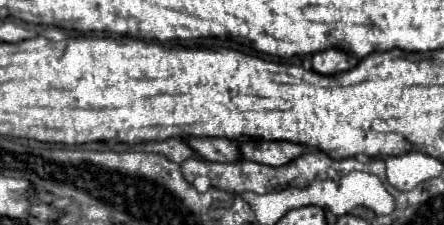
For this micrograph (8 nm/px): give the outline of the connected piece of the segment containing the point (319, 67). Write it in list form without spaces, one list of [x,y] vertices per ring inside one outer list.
[[[331,48],[325,52],[317,52],[313,56],[313,70],[323,76],[333,76],[337,72],[347,72],[349,68],[355,68],[357,62],[359,62],[357,58],[345,54],[337,48]]]

